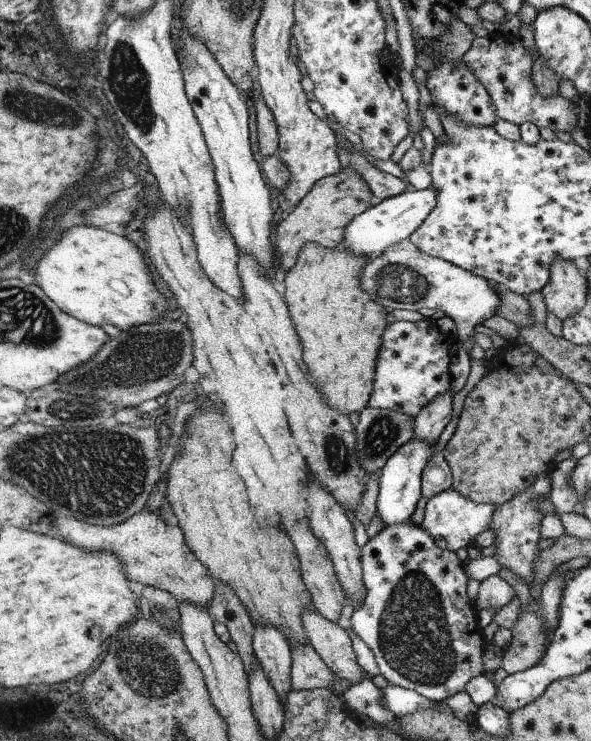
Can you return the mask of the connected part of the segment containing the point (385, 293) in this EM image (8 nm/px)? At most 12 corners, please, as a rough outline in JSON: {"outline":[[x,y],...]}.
{"outline":[[412,247],[370,258],[361,287],[388,312],[442,310],[469,353],[497,314],[493,282]]}

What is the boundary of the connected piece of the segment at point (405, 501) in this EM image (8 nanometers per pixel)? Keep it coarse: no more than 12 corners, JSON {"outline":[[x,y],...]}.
{"outline":[[412,437],[380,470],[385,526],[408,521],[436,444]]}

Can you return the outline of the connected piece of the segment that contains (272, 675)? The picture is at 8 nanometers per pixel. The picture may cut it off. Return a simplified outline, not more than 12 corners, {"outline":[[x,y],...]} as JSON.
{"outline":[[254,622],[253,651],[280,702],[291,688],[291,648],[285,636]]}

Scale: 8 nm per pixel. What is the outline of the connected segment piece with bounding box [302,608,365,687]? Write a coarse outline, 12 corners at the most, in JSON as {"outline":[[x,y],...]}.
{"outline":[[313,608],[302,620],[309,642],[350,687],[365,671],[349,632]]}

